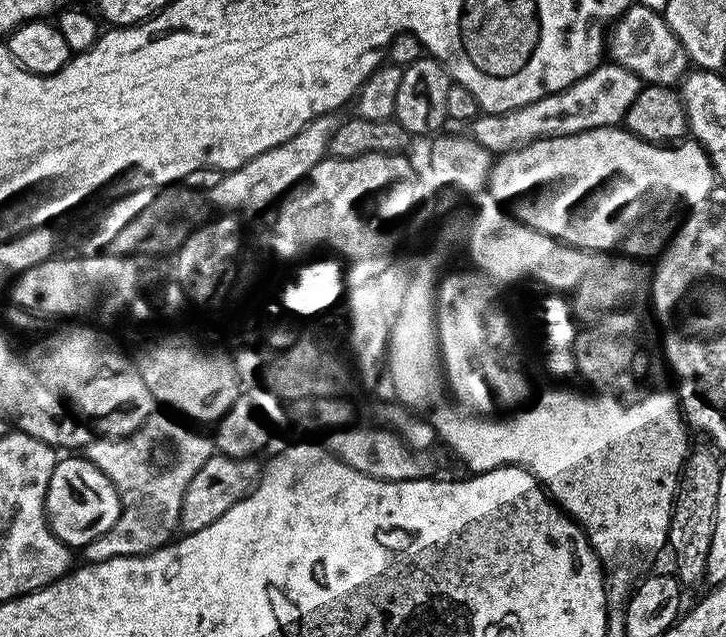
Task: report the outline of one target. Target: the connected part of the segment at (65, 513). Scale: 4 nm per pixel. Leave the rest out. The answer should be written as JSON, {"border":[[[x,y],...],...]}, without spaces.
{"border":[[[68,454],[57,459],[50,486],[46,490],[48,528],[73,550],[83,550],[106,534],[120,520],[120,495],[114,482],[98,465],[80,454]]]}

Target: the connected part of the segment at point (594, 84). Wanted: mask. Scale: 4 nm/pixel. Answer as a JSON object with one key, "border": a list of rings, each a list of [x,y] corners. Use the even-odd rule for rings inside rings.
{"border":[[[602,62],[590,74],[538,102],[528,103],[516,111],[502,115],[479,115],[471,123],[470,134],[491,154],[508,152],[512,148],[540,140],[542,137],[565,136],[588,129],[615,127],[623,123],[626,110],[637,98],[642,81],[636,72],[615,62]]]}

